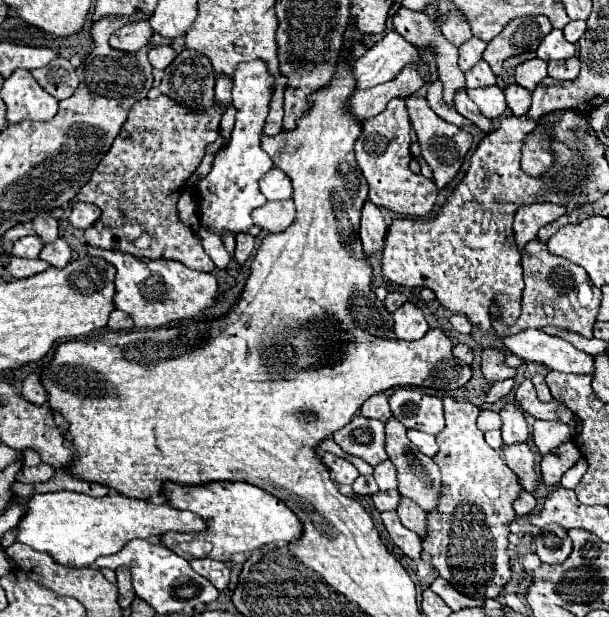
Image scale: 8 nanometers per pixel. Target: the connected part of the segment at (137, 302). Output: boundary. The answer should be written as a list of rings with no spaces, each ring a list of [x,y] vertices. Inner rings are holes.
[[[89,247],[87,255],[99,255],[117,269],[115,275],[115,309],[129,313],[137,329],[169,327],[187,319],[193,319],[207,307],[215,305],[217,281],[211,273],[191,271],[189,267],[167,259],[141,259],[119,249]]]

